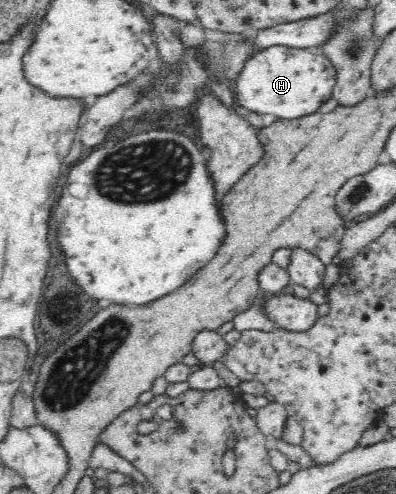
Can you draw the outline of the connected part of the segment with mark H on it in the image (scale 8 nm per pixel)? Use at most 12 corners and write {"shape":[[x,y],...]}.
{"shape":[[311,48],[254,52],[231,87],[256,114],[294,120],[336,80]]}

